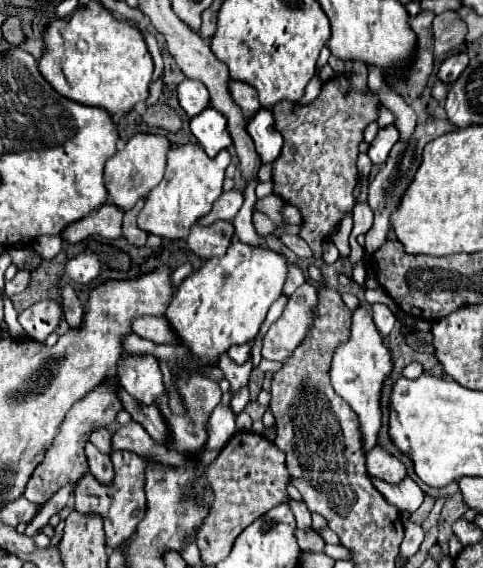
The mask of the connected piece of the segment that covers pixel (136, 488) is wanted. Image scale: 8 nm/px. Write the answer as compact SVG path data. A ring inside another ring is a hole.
M114 451L114 453L110 453L110 461L114 467L112 485L102 485L100 481L96 481L96 477L92 473L84 473L78 479L76 489L74 489L74 499L76 499L74 509L84 515L102 517L106 547L116 549L132 537L136 523L140 523L140 519L144 517L144 469L146 469L148 461L130 451Z

